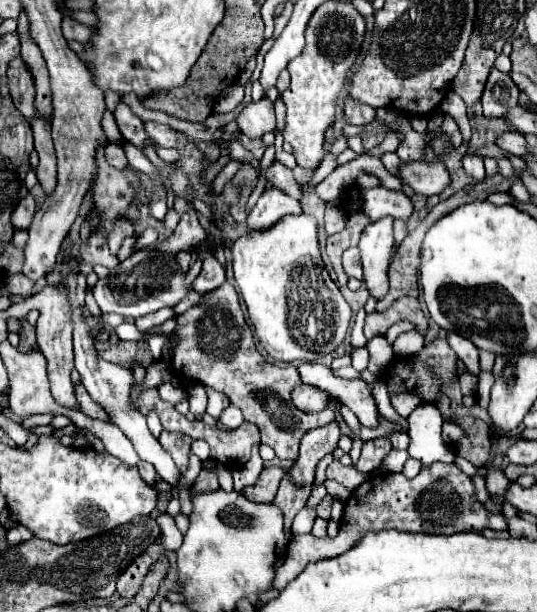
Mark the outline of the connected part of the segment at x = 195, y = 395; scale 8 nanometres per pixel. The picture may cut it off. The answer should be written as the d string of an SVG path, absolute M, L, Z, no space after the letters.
M190 385L190 411L196 415L196 417L202 417L206 413L206 391L202 385Z

